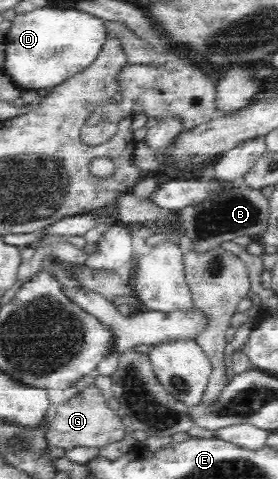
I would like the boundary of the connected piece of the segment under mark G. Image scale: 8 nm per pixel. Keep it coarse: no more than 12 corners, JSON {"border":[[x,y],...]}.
{"border":[[91,384],[59,406],[49,446],[98,447],[129,427]]}

